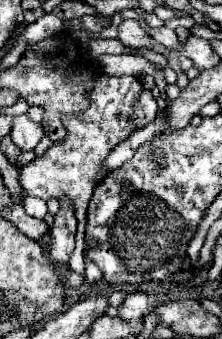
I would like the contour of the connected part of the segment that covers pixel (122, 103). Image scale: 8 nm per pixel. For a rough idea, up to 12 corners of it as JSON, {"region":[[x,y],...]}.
{"region":[[100,76],[92,104],[64,116],[66,140],[20,170],[78,218],[70,268],[84,276],[86,208],[102,164],[134,130],[134,76]]}

